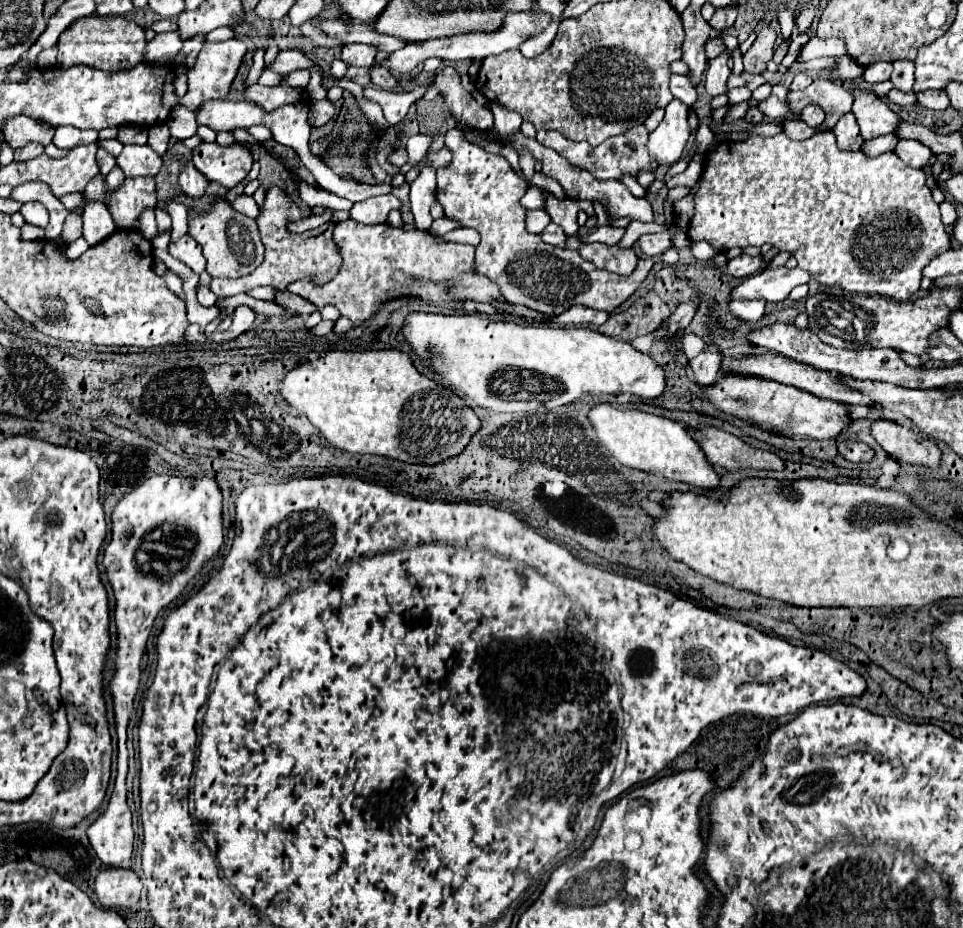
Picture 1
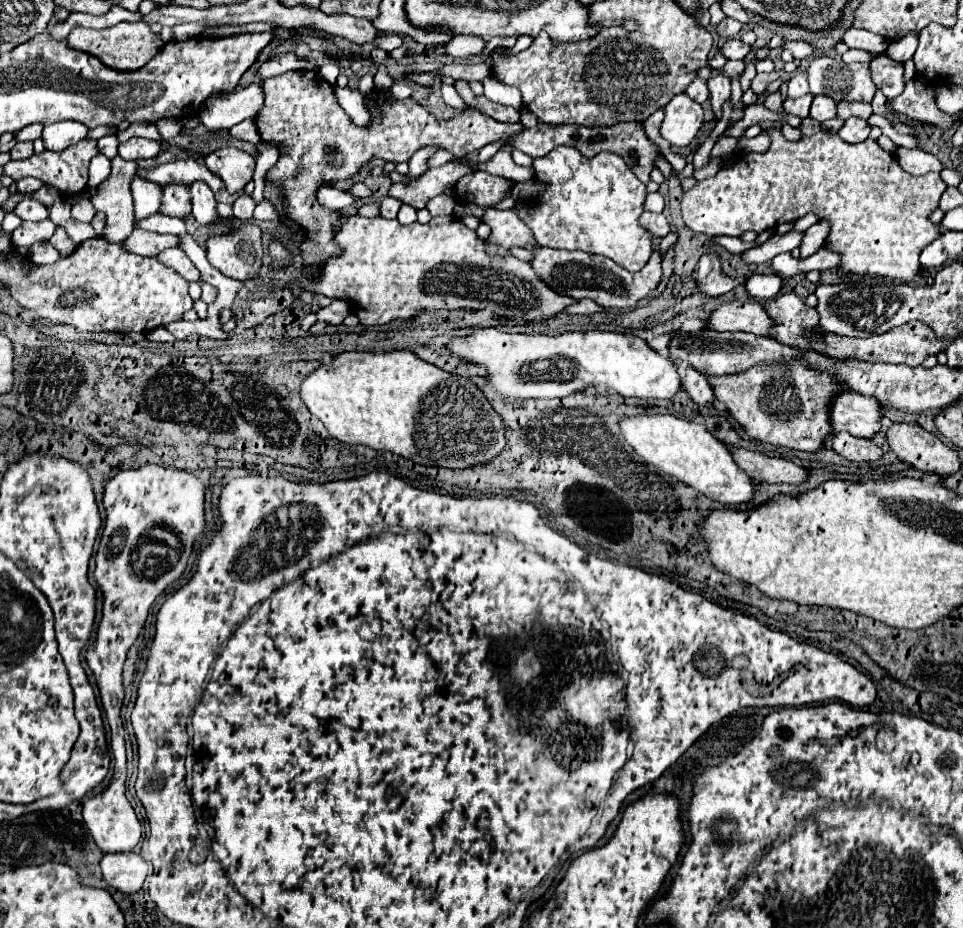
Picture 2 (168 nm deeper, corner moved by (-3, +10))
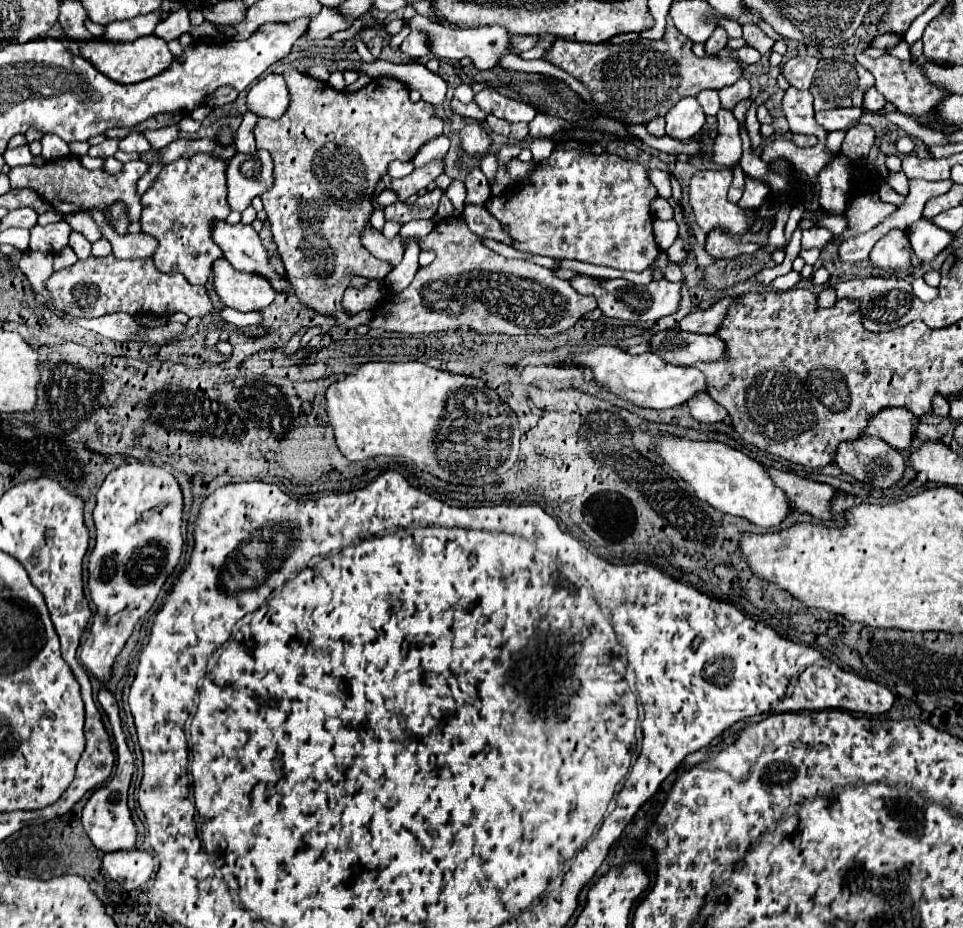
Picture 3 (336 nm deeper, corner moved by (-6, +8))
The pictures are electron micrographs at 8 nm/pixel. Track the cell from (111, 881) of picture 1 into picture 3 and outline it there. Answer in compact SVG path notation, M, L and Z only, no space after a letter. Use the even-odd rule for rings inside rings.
M146 850L108 852L104 854L104 870L126 890L136 890L148 882L154 870L154 858Z

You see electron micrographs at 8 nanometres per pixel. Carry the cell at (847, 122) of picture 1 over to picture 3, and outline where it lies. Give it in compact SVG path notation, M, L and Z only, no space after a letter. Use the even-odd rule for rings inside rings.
M854 126L846 132L846 138L842 142L842 154L846 154L850 160L866 158L870 148L874 146L874 130L870 126Z

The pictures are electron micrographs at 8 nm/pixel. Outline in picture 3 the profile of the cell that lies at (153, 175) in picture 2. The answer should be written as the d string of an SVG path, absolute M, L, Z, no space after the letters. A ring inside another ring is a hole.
M66 156L54 162L48 162L44 166L28 164L28 166L16 166L8 172L10 176L10 186L12 188L32 188L36 190L46 202L50 202L58 212L62 214L72 214L72 212L82 212L82 210L102 210L106 214L108 206L114 204L116 200L126 202L130 210L130 220L138 222L142 204L136 194L136 180L148 172L148 164L142 160L128 162L128 168L120 176L112 176L104 170L88 170L82 166L78 156Z

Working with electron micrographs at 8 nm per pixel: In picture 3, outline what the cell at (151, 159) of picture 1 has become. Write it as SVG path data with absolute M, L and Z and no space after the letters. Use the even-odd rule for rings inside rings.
M128 134L126 138L120 140L120 150L122 152L138 152L138 154L142 154L142 152L152 150L152 146L150 146L150 142L144 136Z

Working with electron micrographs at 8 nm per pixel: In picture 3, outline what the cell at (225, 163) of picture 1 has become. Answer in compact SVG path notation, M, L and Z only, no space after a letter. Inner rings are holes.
M236 154L228 160L226 180L228 180L228 204L232 210L242 212L250 206L254 196L262 196L262 190L270 186L272 160L248 154ZM268 164L268 168L262 168Z

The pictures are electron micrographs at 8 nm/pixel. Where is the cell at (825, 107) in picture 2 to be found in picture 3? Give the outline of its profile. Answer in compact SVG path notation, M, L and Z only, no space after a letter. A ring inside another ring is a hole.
M834 108L834 110L820 110L816 112L816 122L824 126L828 132L832 130L842 130L850 122L858 120L862 114L860 108Z

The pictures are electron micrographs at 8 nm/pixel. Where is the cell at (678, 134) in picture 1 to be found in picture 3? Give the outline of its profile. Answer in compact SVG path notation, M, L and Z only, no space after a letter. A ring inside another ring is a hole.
M682 98L668 114L666 114L666 134L676 140L692 140L704 126L706 116L702 114L702 106L698 106L696 98Z

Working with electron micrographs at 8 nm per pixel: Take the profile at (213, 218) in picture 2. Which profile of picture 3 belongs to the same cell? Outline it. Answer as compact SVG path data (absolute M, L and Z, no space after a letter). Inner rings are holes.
M224 220L212 222L212 240L222 248L226 260L240 272L256 272L268 278L278 292L288 290L288 280L282 280L268 266L268 252L260 244L258 232L252 226L228 224Z

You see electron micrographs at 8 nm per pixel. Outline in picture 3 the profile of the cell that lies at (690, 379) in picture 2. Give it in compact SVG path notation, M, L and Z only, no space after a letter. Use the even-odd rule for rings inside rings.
M706 392L694 394L686 406L698 422L720 422L728 416L728 412L720 404L716 404Z

